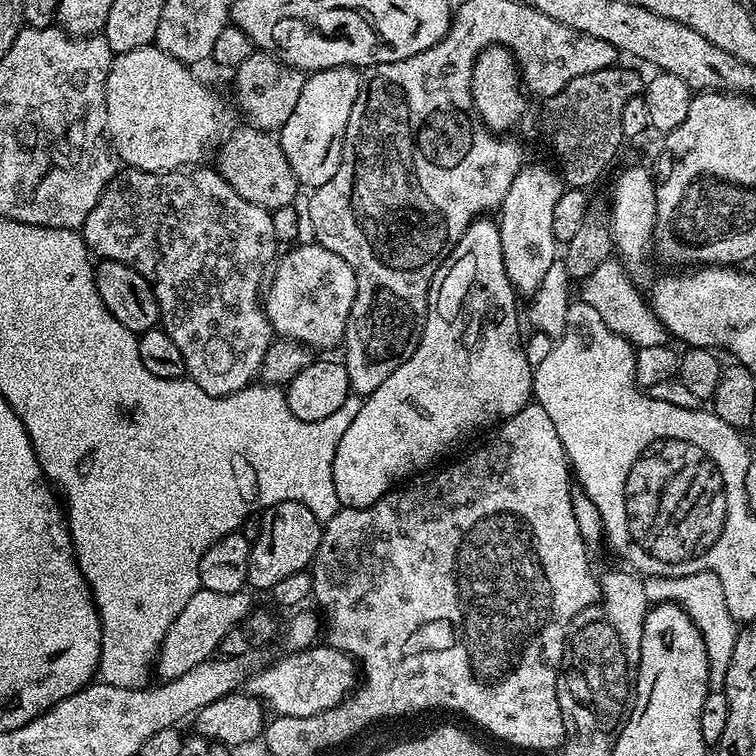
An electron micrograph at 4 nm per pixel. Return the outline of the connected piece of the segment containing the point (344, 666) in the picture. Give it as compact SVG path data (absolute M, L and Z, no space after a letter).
M320 642L300 651L289 651L281 660L266 665L261 672L253 671L247 678L246 691L249 696L255 696L269 713L290 718L306 718L310 714L322 714L322 710L330 710L341 704L352 695L357 683L358 665L355 659L327 642Z

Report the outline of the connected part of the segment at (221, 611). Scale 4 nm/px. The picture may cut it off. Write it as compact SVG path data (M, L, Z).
M199 588L190 602L182 606L182 614L174 618L168 633L164 635L160 651L154 657L155 675L157 672L161 681L173 680L186 674L186 670L190 670L197 661L211 657L219 649L222 638L226 638L229 630L253 611L254 604L246 593L247 591L241 590L234 594L214 594L214 590Z

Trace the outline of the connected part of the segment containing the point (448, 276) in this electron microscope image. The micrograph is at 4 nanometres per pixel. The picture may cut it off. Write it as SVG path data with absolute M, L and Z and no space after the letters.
M492 218L473 220L442 266L438 266L428 291L428 313L414 354L410 354L378 390L363 397L358 415L350 422L346 434L342 434L342 442L338 442L332 467L334 490L338 490L338 502L345 508L365 508L378 502L401 482L412 478L407 476L423 468L431 469L431 464L446 455L463 436L487 424L507 420L533 399L534 364L528 361L520 341L522 316L516 313L518 293L506 278L500 225L495 219L488 219Z

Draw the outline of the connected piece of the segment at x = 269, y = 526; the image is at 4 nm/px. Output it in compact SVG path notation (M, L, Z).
M278 502L272 508L263 509L260 533L251 541L248 563L248 584L251 587L271 590L274 582L287 578L289 574L305 571L316 557L320 545L322 522L302 502Z

